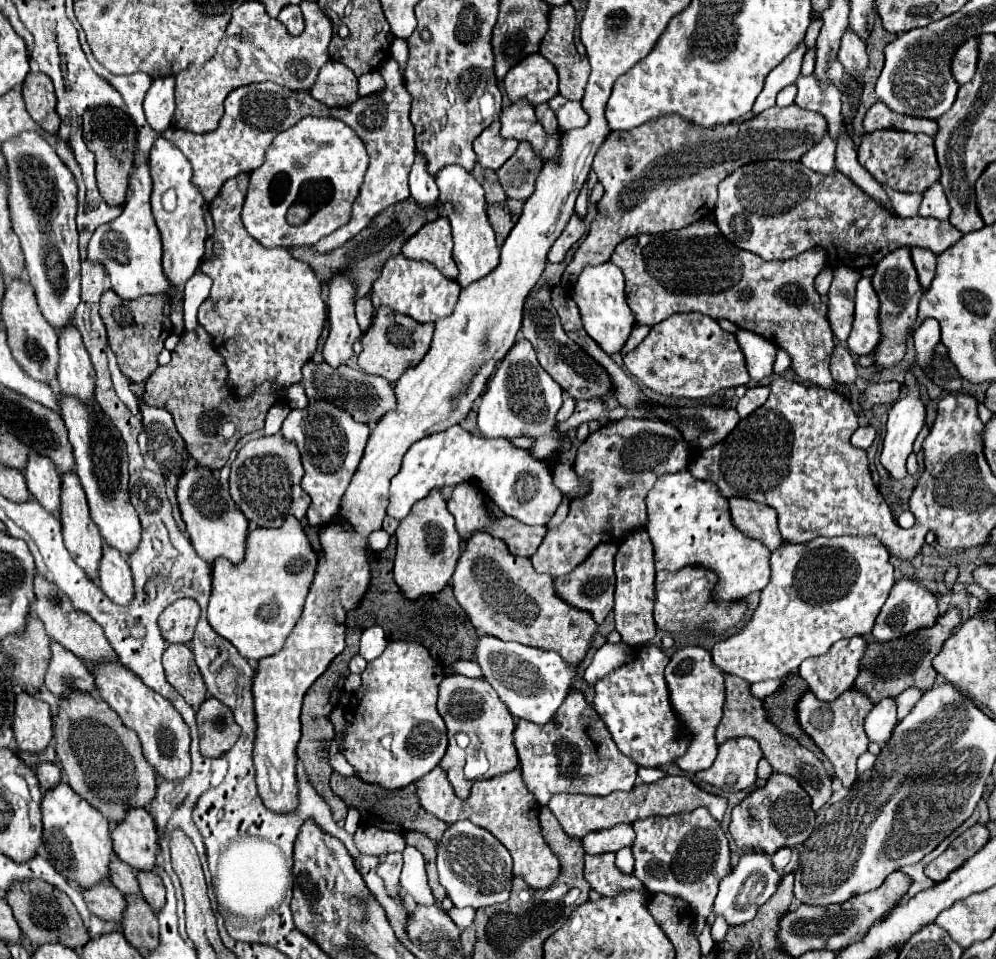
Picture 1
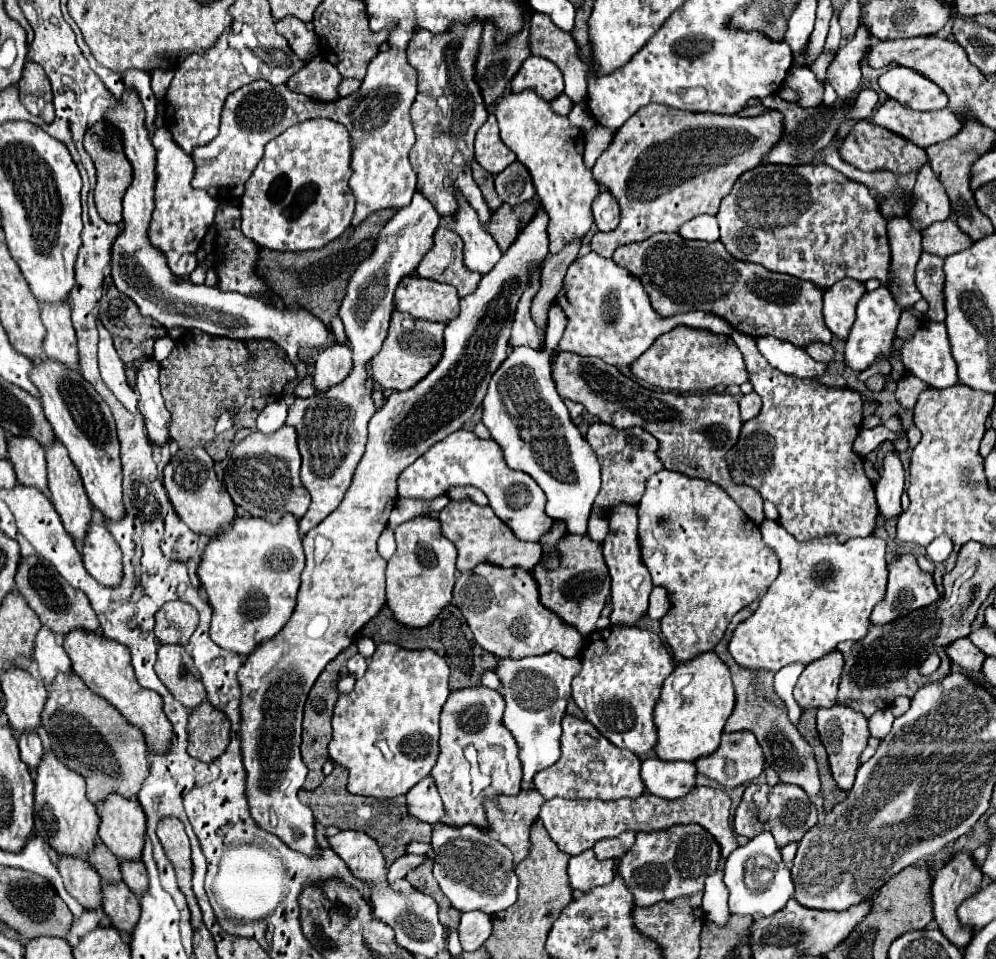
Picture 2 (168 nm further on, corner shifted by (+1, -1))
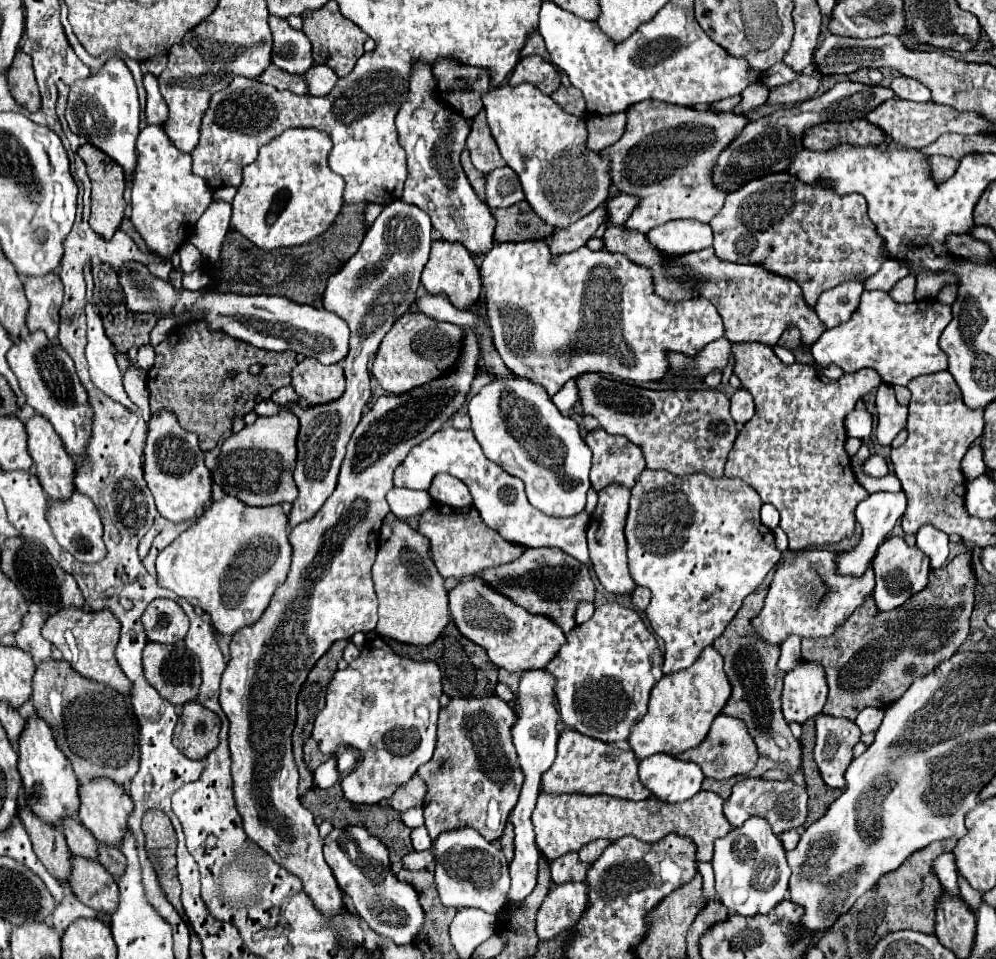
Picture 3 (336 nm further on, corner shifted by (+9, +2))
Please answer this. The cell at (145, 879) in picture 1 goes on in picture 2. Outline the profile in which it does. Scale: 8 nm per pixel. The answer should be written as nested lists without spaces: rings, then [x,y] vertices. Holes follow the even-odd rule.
[[[121,859],[119,861],[119,867],[121,867],[121,875],[123,875],[123,881],[129,885],[129,889],[135,893],[135,895],[143,895],[145,889],[147,889],[147,871],[145,871],[145,865],[143,861],[127,861],[127,859]]]

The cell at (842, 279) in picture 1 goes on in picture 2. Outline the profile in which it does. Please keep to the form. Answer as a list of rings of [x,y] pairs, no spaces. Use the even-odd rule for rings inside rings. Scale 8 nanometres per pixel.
[[[841,279],[831,291],[825,291],[823,317],[831,333],[841,339],[849,335],[849,329],[855,323],[855,307],[865,291],[865,285],[855,283],[855,279]]]

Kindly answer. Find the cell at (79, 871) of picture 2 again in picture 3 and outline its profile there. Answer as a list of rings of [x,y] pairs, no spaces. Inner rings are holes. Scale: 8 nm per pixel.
[[[29,808],[19,810],[19,818],[21,818],[25,830],[29,832],[31,842],[33,842],[33,850],[39,856],[39,860],[43,862],[43,866],[59,882],[69,884],[73,858],[71,858],[71,852],[67,848],[63,832],[59,828],[53,828],[51,824],[37,820],[37,816]]]

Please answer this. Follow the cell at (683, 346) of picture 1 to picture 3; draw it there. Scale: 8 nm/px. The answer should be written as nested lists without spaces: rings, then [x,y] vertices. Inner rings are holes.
[[[719,338],[709,342],[697,356],[683,356],[681,352],[667,352],[669,372],[661,382],[667,384],[703,384],[705,376],[711,372],[723,372],[729,364],[731,342]]]

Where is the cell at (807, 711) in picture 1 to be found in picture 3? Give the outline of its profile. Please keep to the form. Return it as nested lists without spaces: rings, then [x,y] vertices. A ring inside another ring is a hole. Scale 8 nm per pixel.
[[[819,714],[815,718],[817,742],[815,762],[827,786],[845,788],[845,770],[853,760],[853,746],[861,740],[861,730],[855,722]]]

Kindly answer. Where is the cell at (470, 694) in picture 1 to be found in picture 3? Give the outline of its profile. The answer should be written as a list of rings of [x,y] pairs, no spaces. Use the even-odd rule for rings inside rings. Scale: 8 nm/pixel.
[[[497,696],[451,698],[439,712],[437,746],[433,758],[417,776],[427,784],[425,828],[435,840],[441,832],[471,826],[485,840],[499,840],[511,810],[517,804],[523,772],[511,742],[513,708]]]

